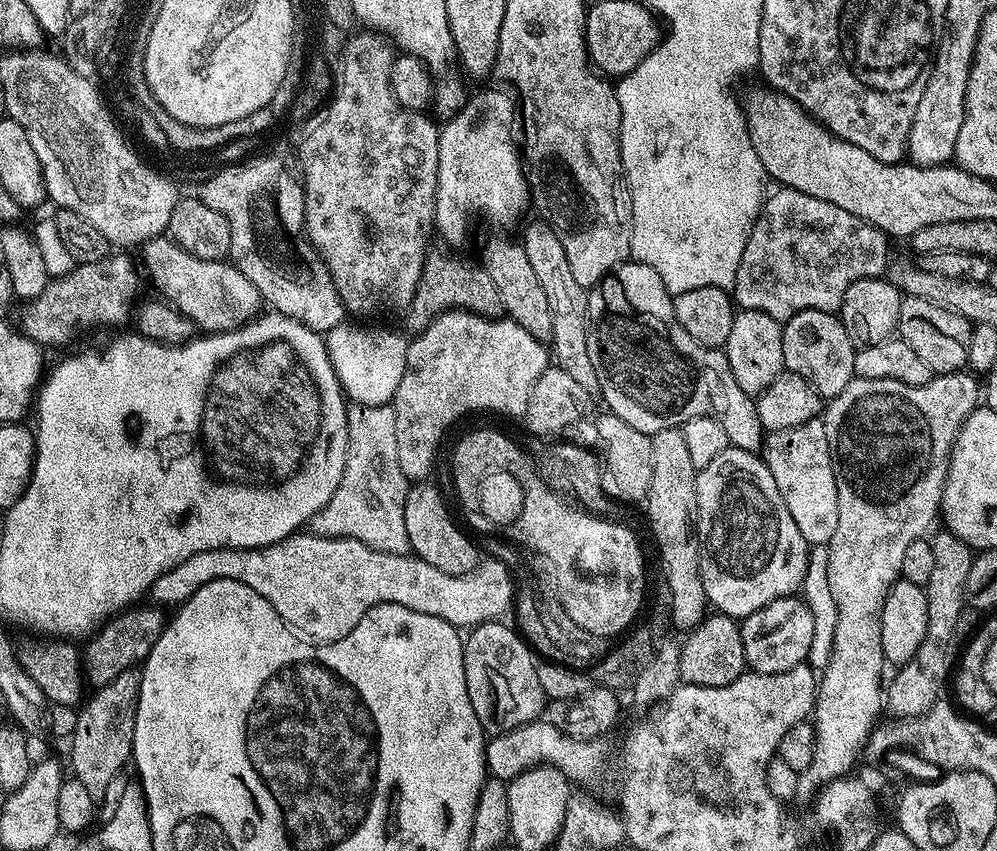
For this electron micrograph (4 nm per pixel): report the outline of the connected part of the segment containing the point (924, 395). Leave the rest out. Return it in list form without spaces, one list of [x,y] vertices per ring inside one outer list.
[[[964,370],[958,372],[946,372],[943,374],[933,375],[933,378],[930,382],[920,384],[915,388],[914,386],[910,386],[909,384],[903,384],[902,382],[894,382],[893,380],[862,380],[856,378],[853,379],[851,384],[846,385],[838,395],[831,397],[829,404],[832,405],[830,405],[829,408],[827,405],[827,407],[823,409],[822,423],[824,425],[824,429],[826,430],[828,448],[832,452],[832,463],[836,465],[836,485],[838,486],[838,522],[836,523],[836,529],[834,530],[834,534],[832,535],[831,540],[829,540],[826,545],[826,551],[828,551],[828,592],[830,595],[832,595],[833,602],[836,603],[836,624],[833,623],[831,625],[832,652],[828,656],[828,666],[827,668],[823,669],[822,675],[819,677],[818,680],[818,691],[816,694],[816,703],[814,705],[815,734],[822,734],[822,736],[824,736],[824,734],[840,734],[842,738],[846,738],[846,742],[850,742],[850,740],[856,740],[856,747],[858,747],[860,750],[863,749],[865,742],[869,739],[870,729],[873,727],[874,724],[874,721],[872,722],[872,719],[875,718],[880,708],[882,710],[882,684],[880,688],[880,671],[882,671],[883,668],[886,668],[884,651],[882,650],[882,642],[880,641],[880,612],[884,609],[884,599],[888,597],[888,591],[892,589],[893,584],[896,583],[898,577],[900,576],[900,567],[902,566],[902,554],[906,554],[906,546],[910,546],[910,542],[914,542],[915,540],[921,539],[923,532],[920,531],[922,531],[923,528],[931,522],[935,514],[937,517],[938,507],[941,505],[942,495],[944,492],[944,479],[948,476],[948,462],[950,459],[950,449],[954,443],[954,433],[957,431],[957,429],[959,429],[964,417],[972,411],[972,409],[977,405],[978,402],[978,400],[976,400],[975,379],[977,380],[977,377],[975,375],[969,374],[967,371]]]

